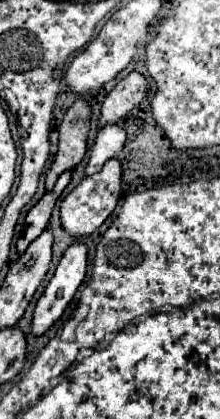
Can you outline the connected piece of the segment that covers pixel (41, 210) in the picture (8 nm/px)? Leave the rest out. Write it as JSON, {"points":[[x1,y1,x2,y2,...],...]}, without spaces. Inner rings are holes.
{"points":[[63,172,63,174,59,176,55,188,53,188,51,192,47,192,47,194,29,210,25,234,23,234,23,238,17,240,17,254,19,254,19,256,29,248,29,244,31,244,37,236,41,236,41,234,47,230,49,218,51,218,51,210,53,210,57,198,61,196,61,192,65,190,65,186,67,186,69,182,71,182,71,172]]}

